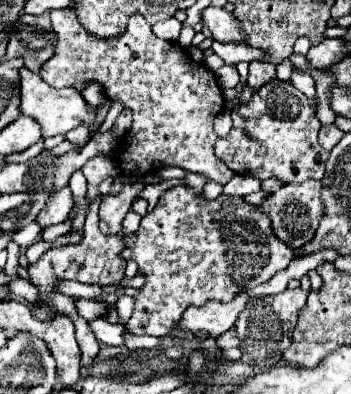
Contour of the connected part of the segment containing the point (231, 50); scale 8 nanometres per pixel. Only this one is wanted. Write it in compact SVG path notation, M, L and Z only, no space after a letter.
M214 41L212 43L212 51L216 55L220 55L224 59L224 63L228 65L236 65L240 61L264 61L266 53L262 53L260 49L254 49L250 45L242 45L242 43L220 43Z

